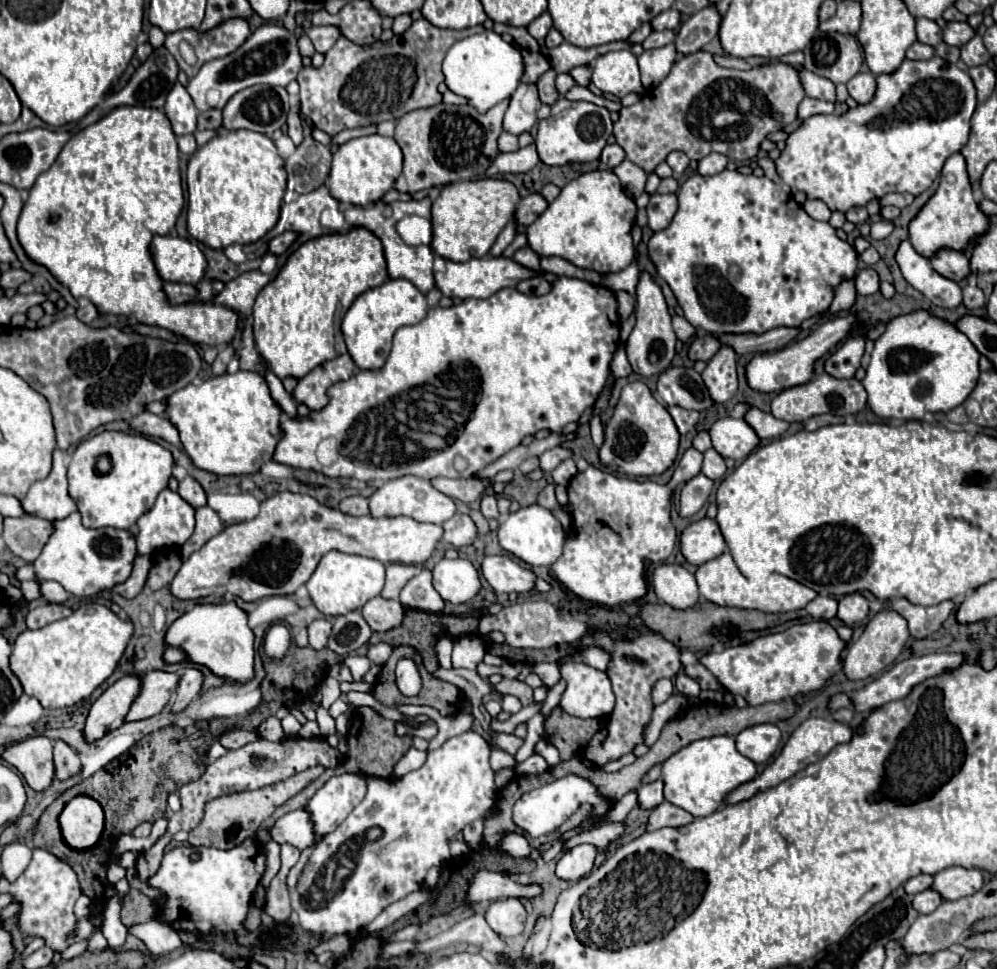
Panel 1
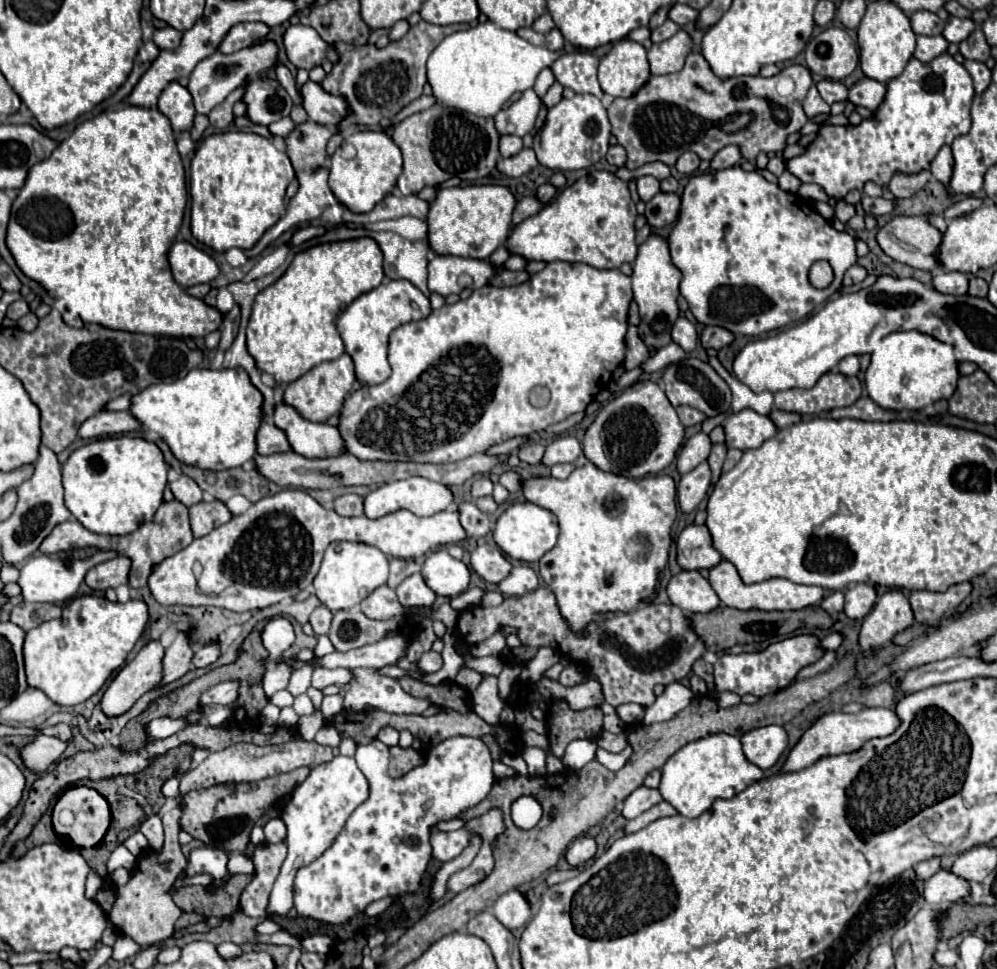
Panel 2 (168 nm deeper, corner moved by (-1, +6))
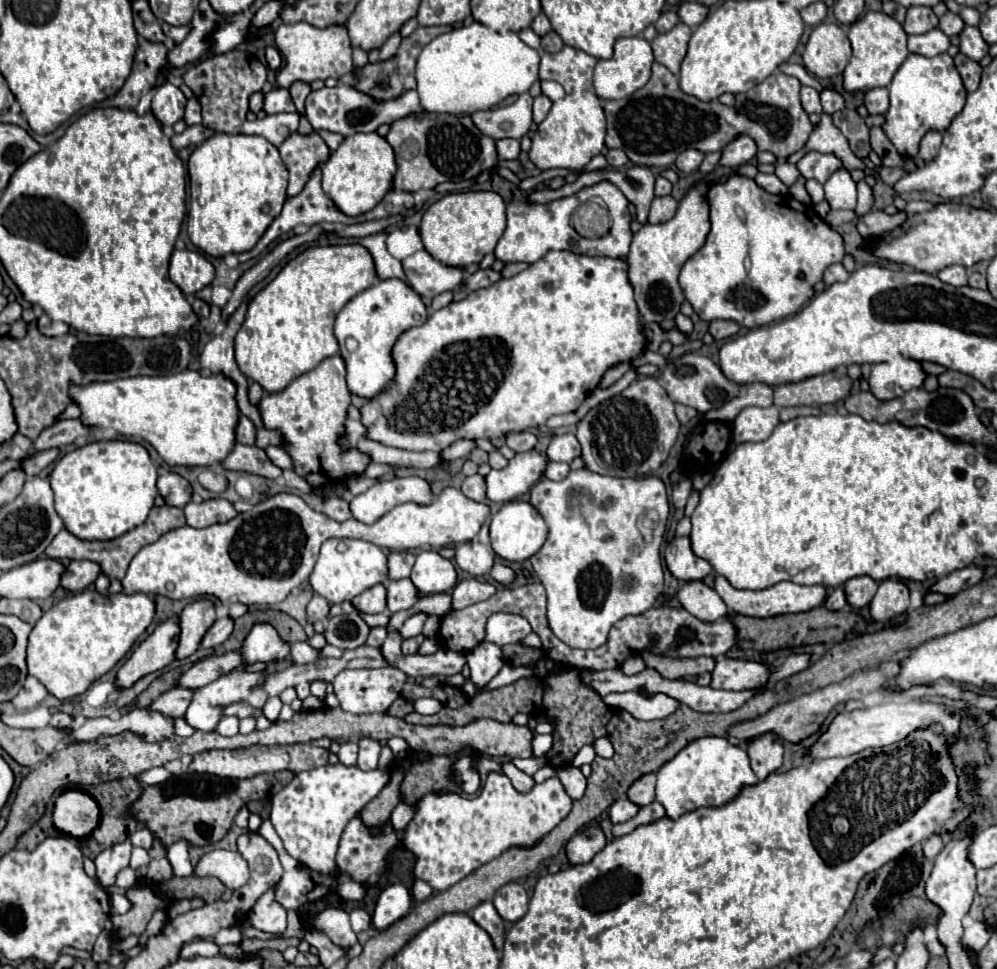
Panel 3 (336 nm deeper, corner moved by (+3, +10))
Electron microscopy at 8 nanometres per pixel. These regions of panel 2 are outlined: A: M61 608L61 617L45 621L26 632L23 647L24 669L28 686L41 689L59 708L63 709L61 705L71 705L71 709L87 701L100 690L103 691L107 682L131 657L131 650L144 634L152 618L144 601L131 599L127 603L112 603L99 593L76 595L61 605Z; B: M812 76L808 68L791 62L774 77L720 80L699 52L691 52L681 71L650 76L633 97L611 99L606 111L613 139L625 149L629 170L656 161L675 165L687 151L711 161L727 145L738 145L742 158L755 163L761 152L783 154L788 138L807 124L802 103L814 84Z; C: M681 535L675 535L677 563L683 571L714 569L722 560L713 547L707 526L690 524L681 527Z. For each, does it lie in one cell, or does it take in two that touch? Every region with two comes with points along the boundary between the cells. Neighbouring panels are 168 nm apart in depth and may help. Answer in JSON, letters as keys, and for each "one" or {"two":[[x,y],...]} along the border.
{"A":"one","B":"one","C":"one"}

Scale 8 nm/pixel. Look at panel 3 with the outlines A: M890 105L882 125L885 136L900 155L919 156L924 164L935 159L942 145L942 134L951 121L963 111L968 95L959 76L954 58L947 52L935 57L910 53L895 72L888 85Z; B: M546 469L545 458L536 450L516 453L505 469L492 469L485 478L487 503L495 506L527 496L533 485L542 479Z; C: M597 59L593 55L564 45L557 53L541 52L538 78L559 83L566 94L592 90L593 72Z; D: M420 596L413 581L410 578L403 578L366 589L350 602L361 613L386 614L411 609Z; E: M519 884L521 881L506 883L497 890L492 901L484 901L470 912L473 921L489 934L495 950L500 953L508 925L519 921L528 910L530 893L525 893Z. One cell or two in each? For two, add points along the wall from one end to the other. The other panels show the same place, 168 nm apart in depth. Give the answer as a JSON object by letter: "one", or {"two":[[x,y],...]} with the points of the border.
{"A":{"two":[[941,134],[937,130],[930,130],[919,141],[918,155]]},"B":"one","C":"one","D":{"two":[[386,584],[386,606],[388,611]]},"E":{"two":[[492,901],[494,909],[507,925]]}}

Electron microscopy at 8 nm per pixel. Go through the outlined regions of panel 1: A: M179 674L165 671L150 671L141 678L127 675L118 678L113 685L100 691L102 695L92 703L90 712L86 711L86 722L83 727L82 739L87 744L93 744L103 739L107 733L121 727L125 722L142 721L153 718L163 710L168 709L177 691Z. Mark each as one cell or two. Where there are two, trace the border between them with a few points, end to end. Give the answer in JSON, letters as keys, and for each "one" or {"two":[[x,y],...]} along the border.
{"A":{"two":[[141,678],[140,688],[123,718],[125,721]]}}

